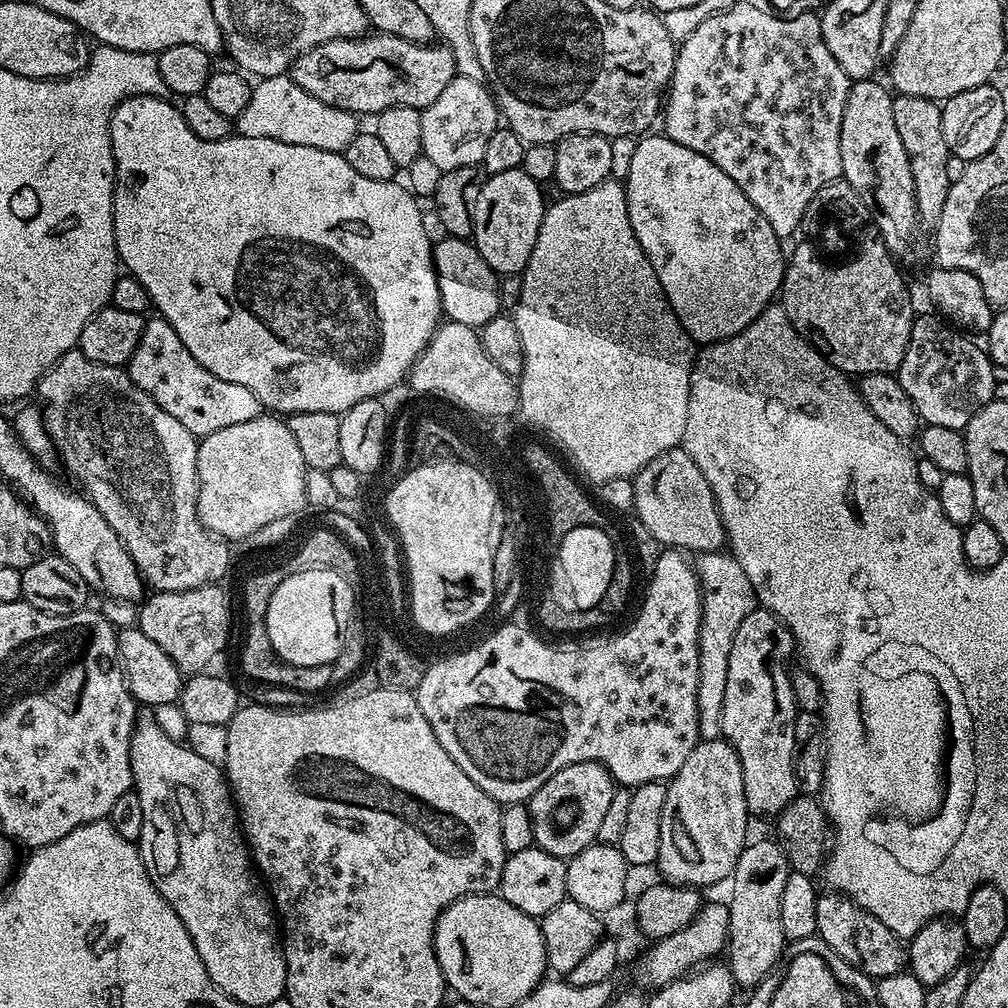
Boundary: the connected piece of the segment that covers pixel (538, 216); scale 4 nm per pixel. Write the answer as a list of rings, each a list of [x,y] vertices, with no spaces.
[[[519,167],[488,176],[478,194],[478,202],[474,202],[471,239],[478,254],[482,254],[492,271],[501,277],[523,273],[526,262],[530,262],[546,207],[546,199],[540,192],[543,192],[542,185]]]

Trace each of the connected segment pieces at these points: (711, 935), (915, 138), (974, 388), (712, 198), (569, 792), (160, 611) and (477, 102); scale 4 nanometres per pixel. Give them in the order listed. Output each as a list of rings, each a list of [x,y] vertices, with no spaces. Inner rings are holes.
[[[705,903],[700,913],[691,920],[678,934],[670,934],[666,938],[655,941],[652,949],[640,960],[640,980],[649,984],[649,989],[661,988],[689,972],[717,959],[716,956],[725,951],[728,942],[728,905]]]
[[[896,94],[893,95],[893,108],[895,125],[902,138],[902,146],[906,146],[910,170],[914,174],[916,215],[923,223],[925,220],[928,226],[935,226],[942,214],[942,206],[946,206],[946,194],[950,183],[950,153],[946,146],[946,138],[942,138],[941,105],[935,100]]]
[[[917,315],[913,319],[910,342],[900,363],[898,379],[925,425],[963,430],[970,418],[997,395],[995,367],[987,351],[981,345],[979,348],[971,335],[957,330],[939,315],[931,315]]]
[[[663,134],[652,135],[635,141],[636,149],[628,160],[628,177],[622,180],[630,226],[690,339],[700,346],[717,344],[746,330],[777,299],[784,280],[786,252],[780,249],[781,237],[770,230],[770,222],[758,214],[754,202],[738,190],[734,178],[718,170],[710,158],[678,146],[678,142]]]
[[[593,760],[574,762],[574,766],[566,766],[558,770],[558,774],[546,778],[526,801],[535,847],[546,850],[546,854],[571,858],[597,843],[598,825],[610,807],[610,798],[614,798],[617,787],[608,771]]]
[[[214,583],[185,592],[153,591],[152,597],[149,595],[139,605],[138,626],[142,630],[142,634],[146,634],[146,638],[150,638],[150,642],[155,642],[170,658],[170,662],[174,662],[174,666],[180,668],[181,673],[203,673],[207,669],[204,667],[223,650],[224,643],[228,640],[228,600],[224,597],[224,592],[220,587],[219,583]]]
[[[456,75],[430,102],[430,106],[421,111],[423,155],[435,162],[441,172],[449,172],[471,164],[480,166],[484,163],[486,142],[498,126],[496,98],[481,81],[473,76]]]

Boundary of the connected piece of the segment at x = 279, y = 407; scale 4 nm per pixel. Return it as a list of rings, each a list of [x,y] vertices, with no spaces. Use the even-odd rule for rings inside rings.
[[[131,96],[120,103],[110,118],[110,142],[112,143],[112,153],[114,154],[114,166],[116,167],[116,189],[112,195],[112,221],[114,222],[114,238],[116,239],[116,255],[119,263],[126,269],[127,275],[138,278],[142,286],[146,286],[146,294],[150,294],[152,299],[152,308],[155,309],[163,320],[170,322],[182,338],[182,346],[198,358],[210,374],[222,378],[231,384],[246,386],[254,398],[269,413],[272,414],[291,414],[293,412],[309,412],[310,410],[326,410],[342,414],[350,410],[350,406],[358,406],[366,398],[375,396],[383,397],[384,392],[388,392],[400,379],[407,377],[411,373],[412,365],[416,359],[424,352],[424,347],[432,341],[432,335],[436,333],[438,325],[442,320],[442,307],[440,300],[439,280],[436,277],[436,268],[432,265],[432,245],[433,237],[428,237],[428,232],[424,229],[424,220],[420,217],[420,208],[417,197],[408,191],[403,183],[396,184],[395,179],[375,180],[374,178],[365,178],[364,175],[358,174],[358,170],[350,167],[350,162],[346,162],[343,154],[338,152],[327,152],[326,150],[314,150],[314,146],[290,146],[290,142],[278,142],[274,138],[246,138],[239,134],[227,136],[224,140],[203,140],[186,126],[186,118],[181,114],[179,107],[171,99],[163,96]]]

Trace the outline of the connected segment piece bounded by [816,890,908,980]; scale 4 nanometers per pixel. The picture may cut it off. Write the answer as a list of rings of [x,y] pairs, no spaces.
[[[828,890],[818,898],[816,935],[824,939],[825,946],[834,950],[838,958],[850,962],[850,966],[862,969],[867,976],[876,980],[905,971],[908,963],[905,941],[895,936],[886,926],[882,926],[882,922],[874,918],[874,914],[839,892]]]

